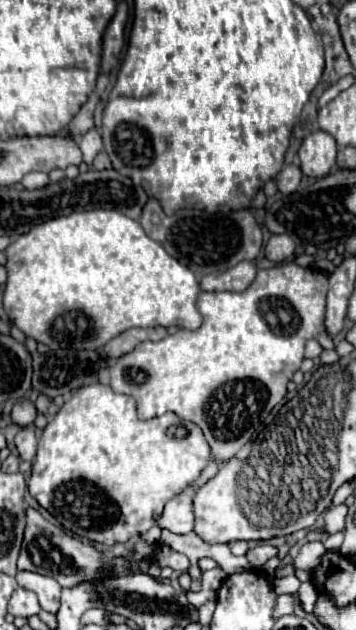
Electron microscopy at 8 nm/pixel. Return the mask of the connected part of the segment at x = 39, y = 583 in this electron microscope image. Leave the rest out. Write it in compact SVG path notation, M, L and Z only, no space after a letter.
M18 572L16 574L16 582L32 592L36 592L42 610L56 614L60 608L60 592L62 588L58 586L58 582L54 578L36 574L36 572Z

